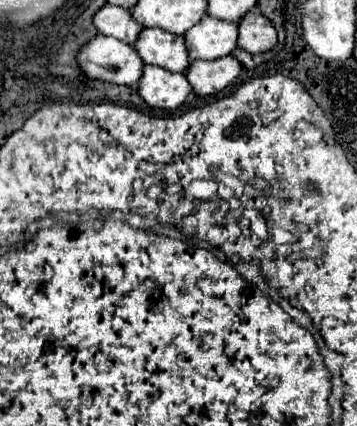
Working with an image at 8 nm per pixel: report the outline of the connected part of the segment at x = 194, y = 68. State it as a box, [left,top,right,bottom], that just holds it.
[186,56,240,96]

